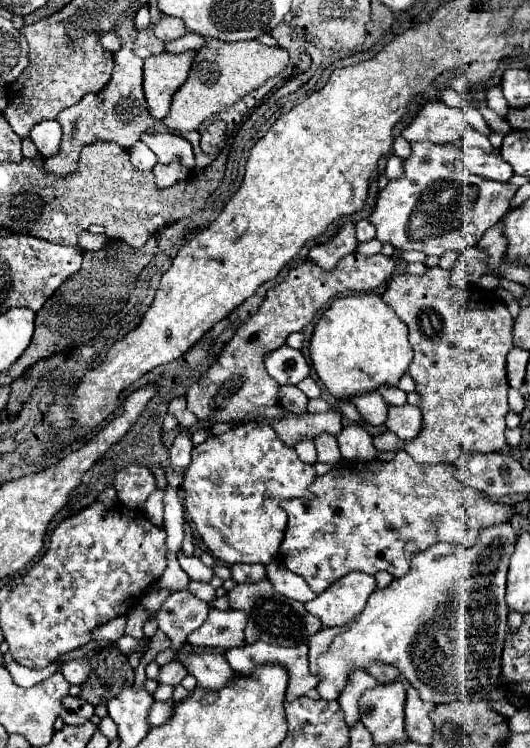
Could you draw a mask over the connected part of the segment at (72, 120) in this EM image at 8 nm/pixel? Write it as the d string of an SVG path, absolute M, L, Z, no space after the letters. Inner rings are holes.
M121 48L113 54L115 68L111 80L97 94L87 94L79 104L63 110L57 116L57 122L63 126L61 148L55 156L45 158L45 170L57 176L65 176L75 170L77 158L83 146L99 140L117 142L121 148L131 148L145 130L149 130L155 120L147 114L147 104L143 98L143 60L133 54L129 48Z

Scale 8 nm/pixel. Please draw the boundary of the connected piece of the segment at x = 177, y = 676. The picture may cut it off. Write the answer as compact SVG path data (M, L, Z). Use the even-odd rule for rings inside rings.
M171 660L165 666L161 666L159 672L159 684L169 684L169 686L177 686L183 678L187 676L187 670L183 670L183 666L179 666L179 662Z

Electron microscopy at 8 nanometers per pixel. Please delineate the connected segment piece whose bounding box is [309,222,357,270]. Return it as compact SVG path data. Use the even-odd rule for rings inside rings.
M345 222L331 240L313 246L309 250L309 258L315 264L319 264L323 270L331 270L343 256L355 252L355 248L357 248L355 228L351 222Z

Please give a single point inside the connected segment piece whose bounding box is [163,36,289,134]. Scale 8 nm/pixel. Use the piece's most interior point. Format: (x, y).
(222, 72)

